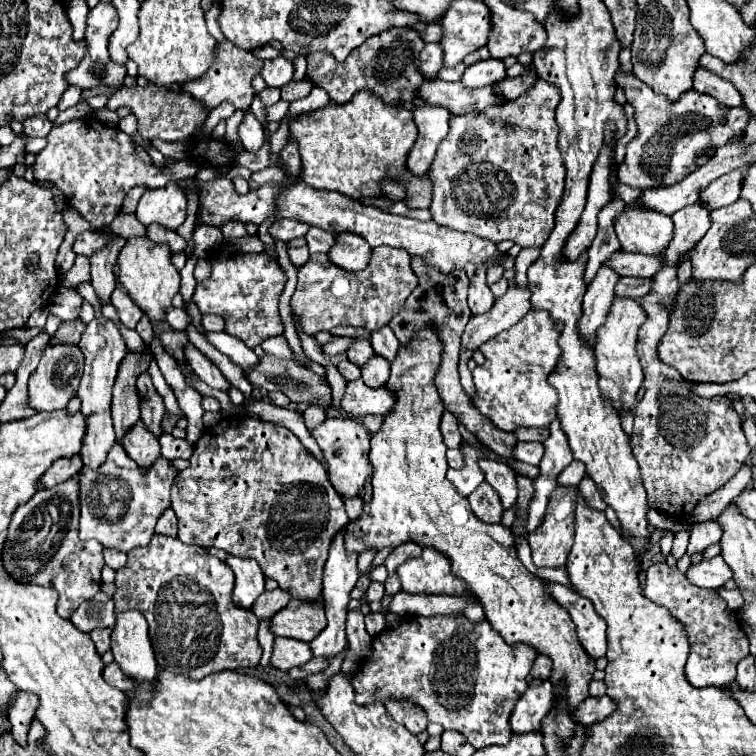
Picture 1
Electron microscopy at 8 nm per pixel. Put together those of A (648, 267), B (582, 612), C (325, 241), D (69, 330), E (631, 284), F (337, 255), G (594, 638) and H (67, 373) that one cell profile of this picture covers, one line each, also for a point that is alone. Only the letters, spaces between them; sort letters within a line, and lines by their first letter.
A
B G
C
D
E
F
H

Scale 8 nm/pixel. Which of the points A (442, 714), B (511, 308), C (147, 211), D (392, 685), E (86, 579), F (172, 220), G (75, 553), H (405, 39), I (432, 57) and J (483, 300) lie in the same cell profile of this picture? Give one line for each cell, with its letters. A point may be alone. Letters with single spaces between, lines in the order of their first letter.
A D
B
C F
E G
H
I
J

